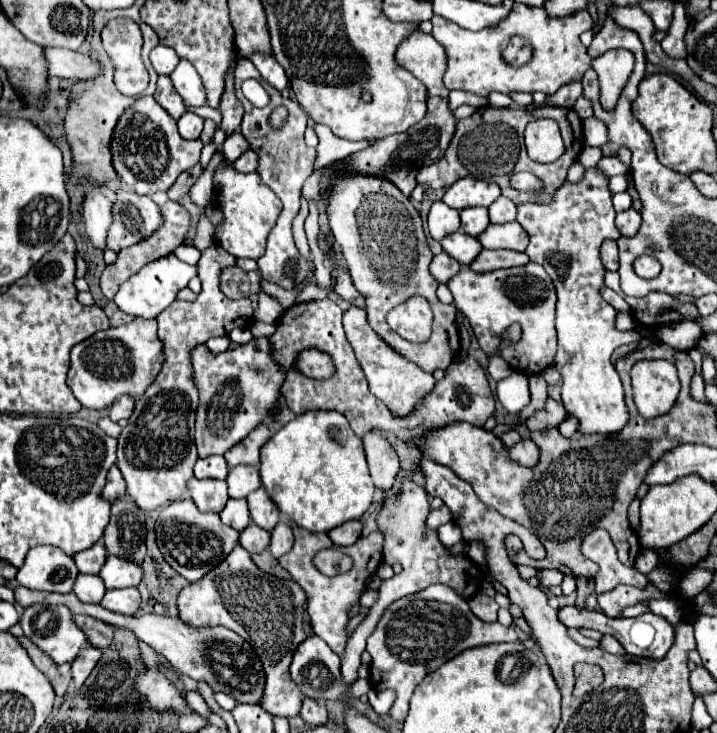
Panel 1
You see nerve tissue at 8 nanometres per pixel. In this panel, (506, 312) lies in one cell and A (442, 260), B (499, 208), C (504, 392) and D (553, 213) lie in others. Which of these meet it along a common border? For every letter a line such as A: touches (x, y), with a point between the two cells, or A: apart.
A: touches (454, 274)
B: apart
C: touches (521, 372)
D: touches (555, 305)

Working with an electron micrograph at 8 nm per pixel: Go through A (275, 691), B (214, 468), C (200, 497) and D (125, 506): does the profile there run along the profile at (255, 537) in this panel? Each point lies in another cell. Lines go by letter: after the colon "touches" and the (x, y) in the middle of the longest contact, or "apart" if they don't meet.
A: touches (244, 548)
B: apart
C: apart
D: apart

